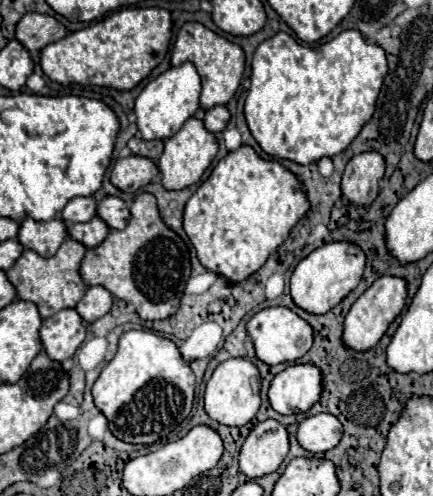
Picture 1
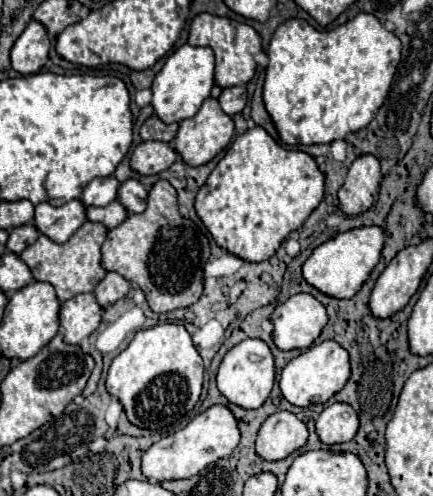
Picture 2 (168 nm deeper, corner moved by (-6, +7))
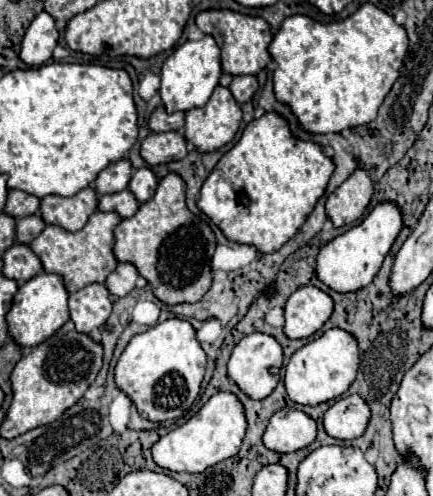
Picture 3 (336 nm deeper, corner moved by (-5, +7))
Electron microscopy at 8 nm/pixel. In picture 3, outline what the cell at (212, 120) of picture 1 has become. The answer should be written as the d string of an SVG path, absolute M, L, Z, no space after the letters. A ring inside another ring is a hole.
M235 76L229 90L233 94L233 98L237 100L237 104L245 104L253 98L255 90L257 90L257 78L255 76Z

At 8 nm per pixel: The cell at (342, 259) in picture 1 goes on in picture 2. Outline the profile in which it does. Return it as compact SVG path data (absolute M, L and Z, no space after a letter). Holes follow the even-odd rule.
M362 226L348 232L342 232L328 242L320 244L312 256L306 260L302 274L304 278L316 286L320 292L334 298L352 298L362 284L368 280L372 268L378 264L382 248L386 240L386 230L378 226Z

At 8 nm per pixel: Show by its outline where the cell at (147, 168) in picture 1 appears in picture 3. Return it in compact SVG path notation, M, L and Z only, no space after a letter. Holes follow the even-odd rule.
M179 132L149 134L141 144L141 158L147 166L167 164L169 160L181 160L187 156L187 142Z

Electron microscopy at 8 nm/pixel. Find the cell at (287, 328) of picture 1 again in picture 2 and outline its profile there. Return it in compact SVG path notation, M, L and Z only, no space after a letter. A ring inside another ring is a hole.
M294 294L278 304L270 316L274 324L274 342L280 350L310 348L326 326L328 314L312 294Z

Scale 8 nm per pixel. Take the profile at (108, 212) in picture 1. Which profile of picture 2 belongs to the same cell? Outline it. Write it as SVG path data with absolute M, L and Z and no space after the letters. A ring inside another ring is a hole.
M130 178L126 182L122 182L120 190L118 190L118 200L124 204L124 208L128 212L144 212L146 210L146 188L142 186L142 182Z

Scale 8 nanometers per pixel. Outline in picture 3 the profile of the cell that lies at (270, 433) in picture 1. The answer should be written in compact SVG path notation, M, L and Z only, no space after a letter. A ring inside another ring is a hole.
M283 408L275 412L263 434L263 444L267 450L277 454L295 452L307 448L315 440L317 424L295 408Z

